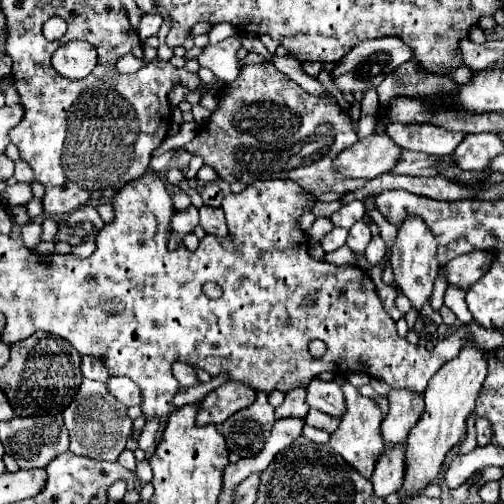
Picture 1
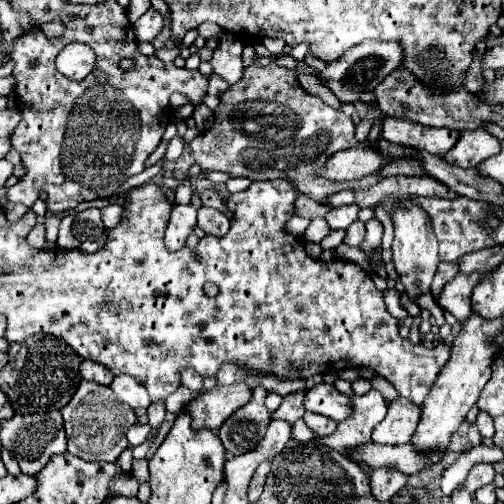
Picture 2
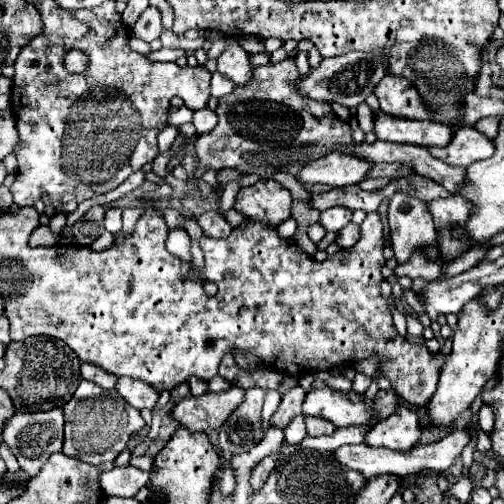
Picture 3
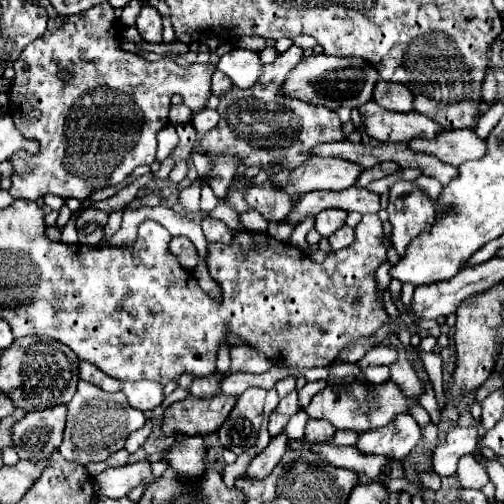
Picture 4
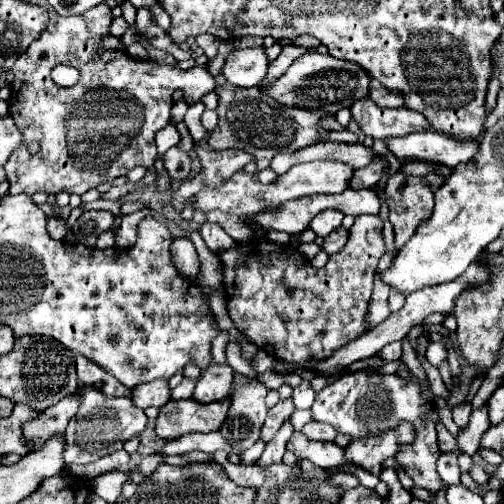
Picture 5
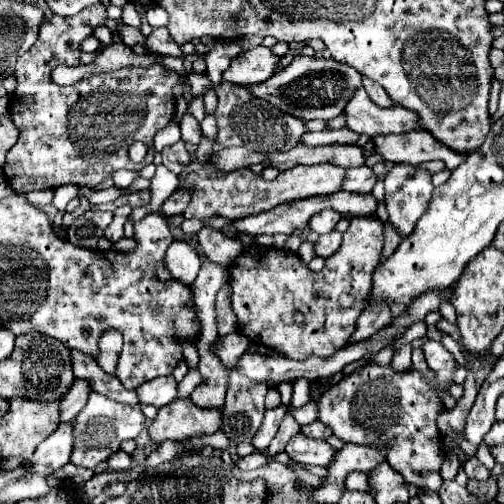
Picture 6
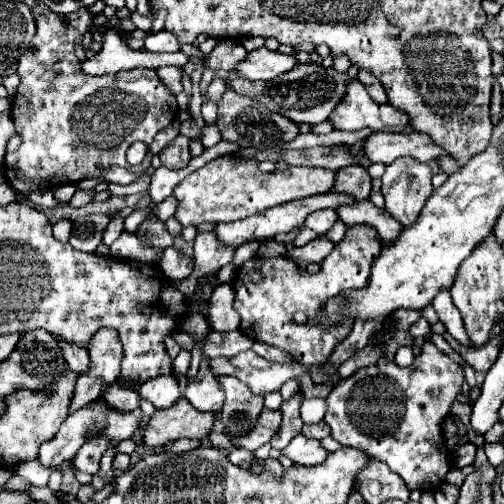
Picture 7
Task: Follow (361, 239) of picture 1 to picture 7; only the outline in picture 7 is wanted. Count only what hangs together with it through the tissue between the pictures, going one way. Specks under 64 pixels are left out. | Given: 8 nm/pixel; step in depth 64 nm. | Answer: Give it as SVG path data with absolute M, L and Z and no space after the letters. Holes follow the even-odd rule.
M316 238L312 242L308 242L306 246L302 248L292 248L288 252L288 258L294 260L296 264L320 264L334 248L334 242L330 242L328 238Z

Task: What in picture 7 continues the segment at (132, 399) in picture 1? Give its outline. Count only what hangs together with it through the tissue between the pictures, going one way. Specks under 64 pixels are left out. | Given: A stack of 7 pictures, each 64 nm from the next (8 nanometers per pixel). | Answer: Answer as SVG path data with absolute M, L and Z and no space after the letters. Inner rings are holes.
M172 374L168 376L156 376L152 380L146 380L140 386L140 396L150 400L156 408L168 408L172 404L176 404L176 400L180 398L180 390L178 390L178 382Z

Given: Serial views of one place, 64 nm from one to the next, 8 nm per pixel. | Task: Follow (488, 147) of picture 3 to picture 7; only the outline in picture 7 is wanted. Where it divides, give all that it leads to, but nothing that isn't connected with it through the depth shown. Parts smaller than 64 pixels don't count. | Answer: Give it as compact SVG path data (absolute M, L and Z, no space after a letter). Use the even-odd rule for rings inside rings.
M374 132L364 142L364 156L370 162L392 164L400 156L412 156L420 162L430 162L446 154L442 148L432 144L426 134L420 132Z

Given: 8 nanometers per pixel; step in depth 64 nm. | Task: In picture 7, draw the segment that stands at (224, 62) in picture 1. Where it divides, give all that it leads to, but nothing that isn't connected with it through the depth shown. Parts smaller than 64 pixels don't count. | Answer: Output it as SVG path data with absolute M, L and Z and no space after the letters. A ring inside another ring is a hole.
M258 48L248 54L244 62L236 66L236 72L248 80L274 80L276 76L294 68L298 58L294 54L270 52L268 48Z

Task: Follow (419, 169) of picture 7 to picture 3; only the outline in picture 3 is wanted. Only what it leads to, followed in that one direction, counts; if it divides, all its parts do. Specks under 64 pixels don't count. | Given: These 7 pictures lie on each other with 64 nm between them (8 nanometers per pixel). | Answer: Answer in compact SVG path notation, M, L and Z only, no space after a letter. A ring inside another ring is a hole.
M396 192L390 198L388 226L398 264L404 264L414 250L426 250L428 256L436 256L436 228L426 202L406 192Z

